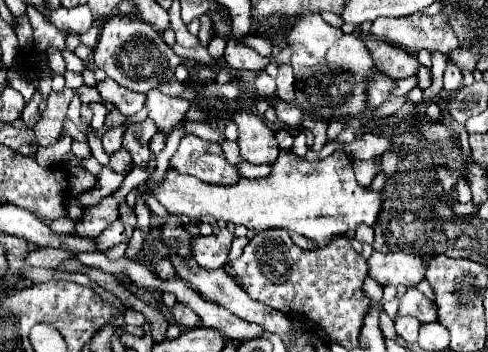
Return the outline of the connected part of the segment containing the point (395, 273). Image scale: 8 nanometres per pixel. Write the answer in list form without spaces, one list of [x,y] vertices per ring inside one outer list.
[[[374,250],[368,258],[368,276],[382,286],[416,286],[420,280],[424,280],[424,264],[426,260],[416,254],[382,254]]]

